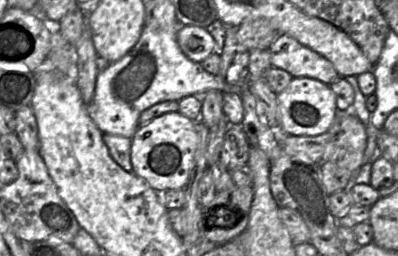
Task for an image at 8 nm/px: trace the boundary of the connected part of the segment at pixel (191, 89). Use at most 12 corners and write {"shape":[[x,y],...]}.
{"shape":[[143,27],[98,72],[91,117],[132,172],[142,111],[215,89],[240,95],[187,58],[181,27]]}

